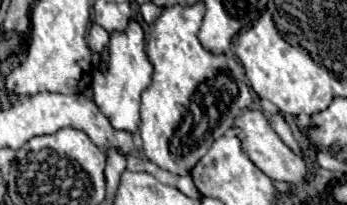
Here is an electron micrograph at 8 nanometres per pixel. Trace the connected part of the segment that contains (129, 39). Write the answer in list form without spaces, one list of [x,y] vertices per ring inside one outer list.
[[[131,18],[127,28],[121,32],[111,32],[109,40],[109,70],[105,74],[95,74],[91,80],[95,104],[107,116],[115,130],[137,132],[139,126],[139,106],[141,106],[141,92],[151,84],[153,64],[145,54],[145,32],[141,24]]]

